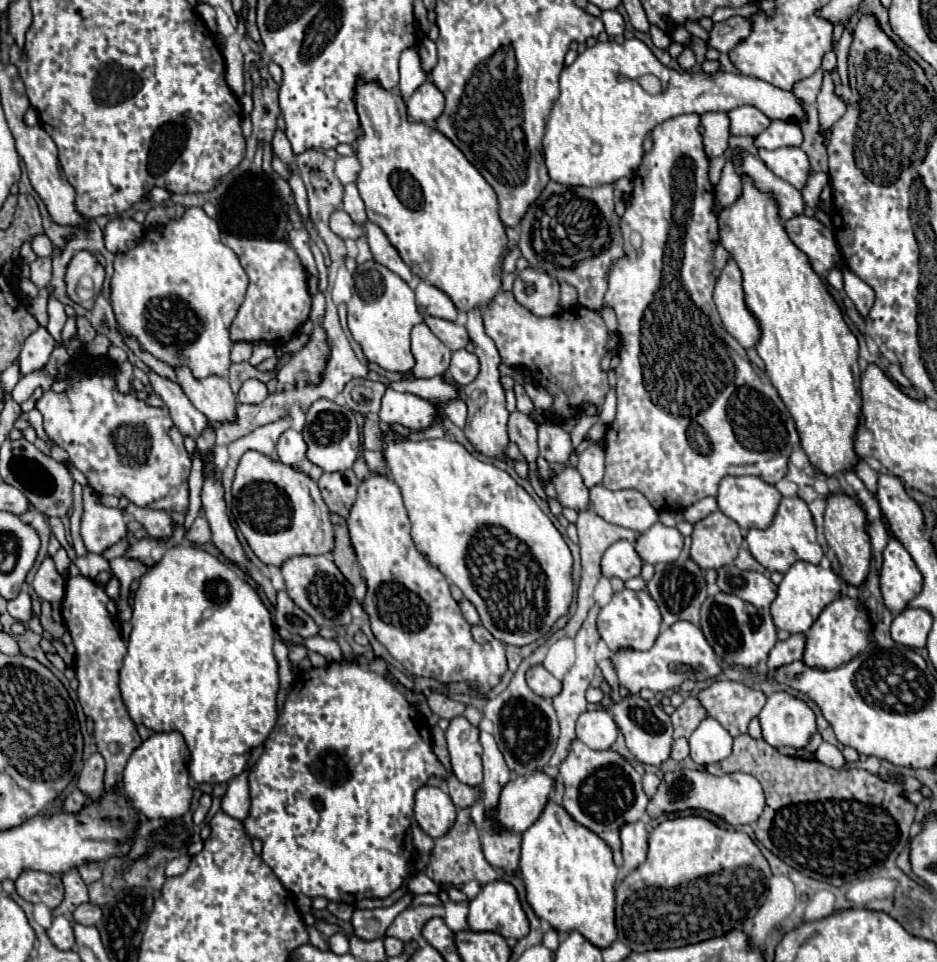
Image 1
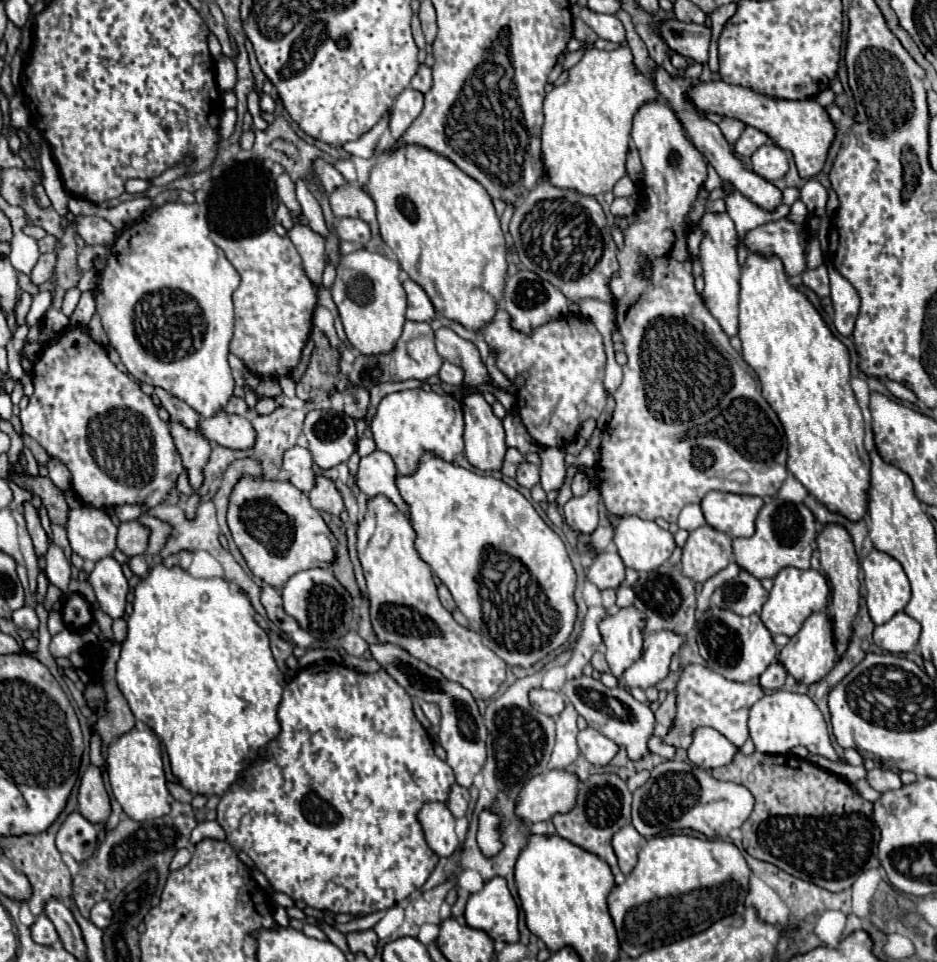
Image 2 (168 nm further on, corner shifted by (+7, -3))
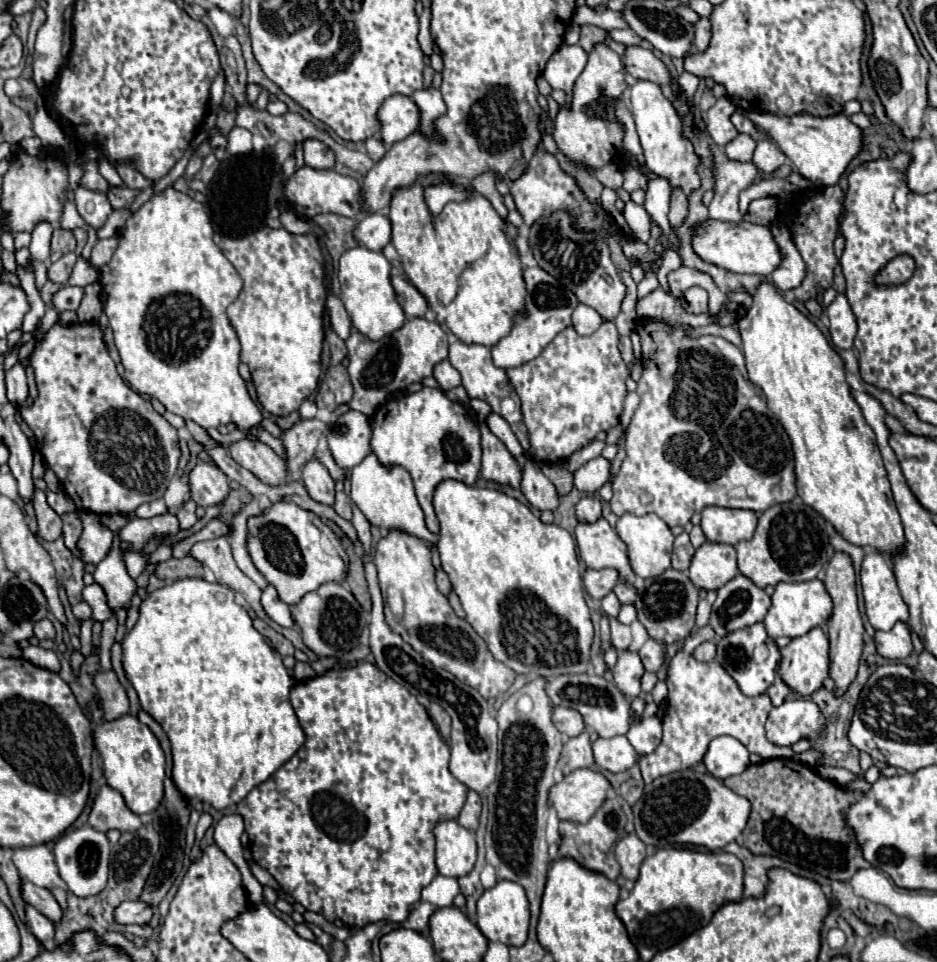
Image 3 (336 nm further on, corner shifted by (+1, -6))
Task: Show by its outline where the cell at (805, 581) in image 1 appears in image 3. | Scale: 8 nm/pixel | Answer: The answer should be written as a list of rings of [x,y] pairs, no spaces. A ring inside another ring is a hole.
[[[814,578],[808,582],[780,582],[772,594],[772,606],[764,618],[764,626],[770,638],[778,636],[798,638],[810,632],[812,628],[828,622],[830,614],[832,614],[832,598],[828,596],[828,590],[822,580]]]

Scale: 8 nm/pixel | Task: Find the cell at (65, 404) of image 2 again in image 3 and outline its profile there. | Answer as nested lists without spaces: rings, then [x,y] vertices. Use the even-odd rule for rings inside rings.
[[[54,324],[30,354],[30,366],[36,374],[38,396],[34,404],[22,408],[20,414],[34,432],[46,466],[58,476],[76,508],[94,514],[128,514],[144,502],[162,498],[180,460],[176,428],[152,408],[150,400],[122,380],[106,350],[98,324]]]

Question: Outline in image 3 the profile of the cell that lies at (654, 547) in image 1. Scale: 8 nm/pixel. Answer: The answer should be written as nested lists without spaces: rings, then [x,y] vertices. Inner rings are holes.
[[[624,514],[616,522],[616,534],[626,544],[630,566],[632,566],[634,574],[638,574],[642,578],[652,578],[652,576],[658,576],[660,572],[664,572],[666,568],[670,568],[674,534],[656,514],[646,514],[646,516]]]

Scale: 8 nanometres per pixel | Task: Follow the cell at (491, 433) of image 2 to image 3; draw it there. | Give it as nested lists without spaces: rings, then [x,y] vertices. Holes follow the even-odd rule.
[[[486,422],[480,424],[480,434],[482,434],[482,476],[486,480],[518,488],[522,470],[518,468],[516,460],[512,458],[504,442],[490,432]]]

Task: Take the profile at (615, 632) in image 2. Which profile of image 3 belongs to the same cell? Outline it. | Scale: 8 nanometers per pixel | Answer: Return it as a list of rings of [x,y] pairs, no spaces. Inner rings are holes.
[[[626,648],[626,650],[618,652],[618,662],[616,662],[612,674],[614,674],[616,686],[622,690],[622,694],[628,700],[632,700],[640,694],[640,678],[644,674],[644,666],[642,666],[642,660],[636,650]]]

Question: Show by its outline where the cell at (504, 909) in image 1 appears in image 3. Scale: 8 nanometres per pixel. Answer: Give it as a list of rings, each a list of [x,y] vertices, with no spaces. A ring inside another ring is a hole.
[[[500,880],[494,888],[486,890],[478,900],[478,928],[490,942],[502,942],[506,946],[522,946],[526,942],[530,924],[526,892],[512,880]]]

